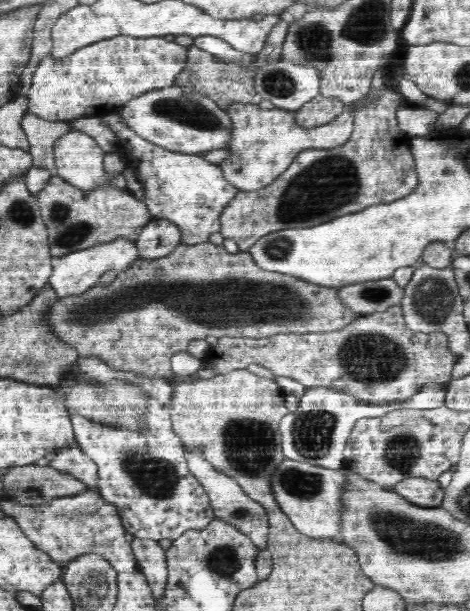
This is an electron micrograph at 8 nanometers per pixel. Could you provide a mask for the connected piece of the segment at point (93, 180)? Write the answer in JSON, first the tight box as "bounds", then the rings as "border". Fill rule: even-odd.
{"bounds":[53,130,128,191],"border":[[[72,130],[64,133],[64,136],[60,136],[60,138],[56,140],[53,153],[57,168],[56,175],[64,179],[64,181],[68,181],[68,184],[78,189],[88,191],[98,189],[100,186],[104,185],[125,189],[126,186],[128,186],[122,173],[118,173],[116,176],[109,176],[109,174],[106,173],[106,169],[104,169],[103,165],[104,151],[100,149],[91,136],[86,135],[83,132]]]}

